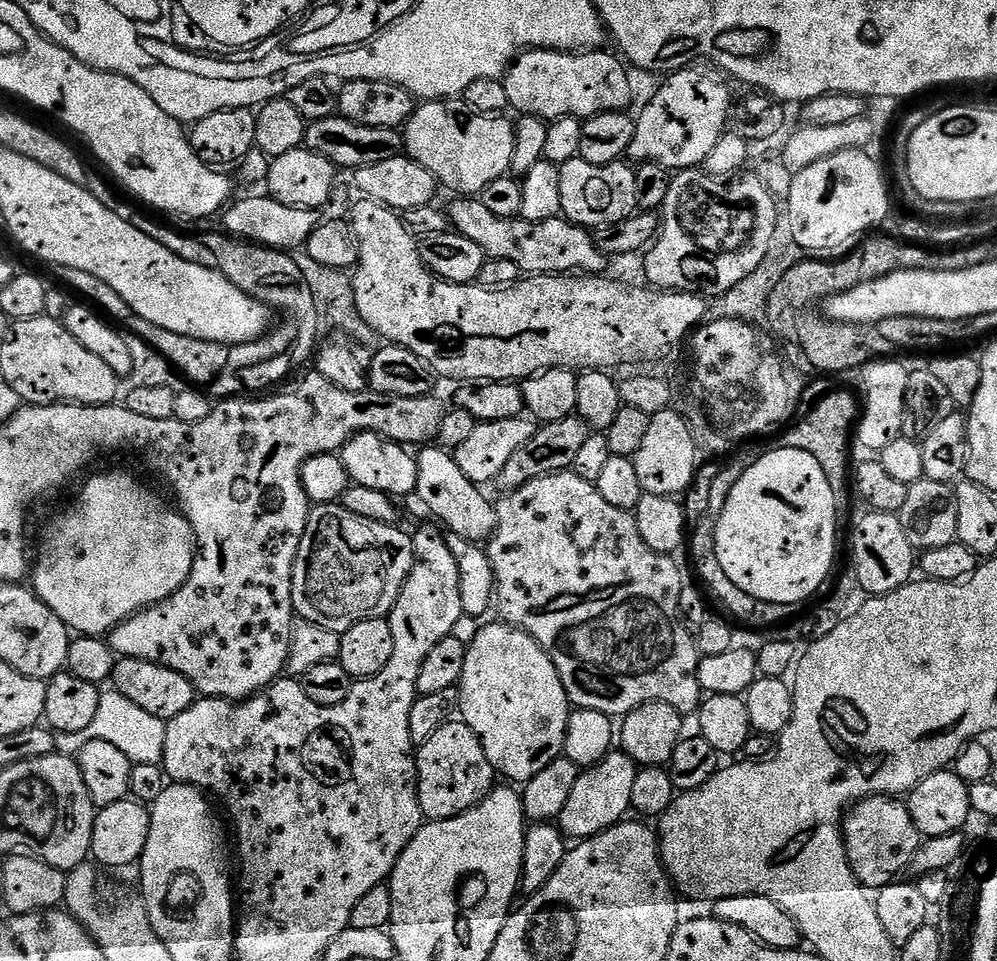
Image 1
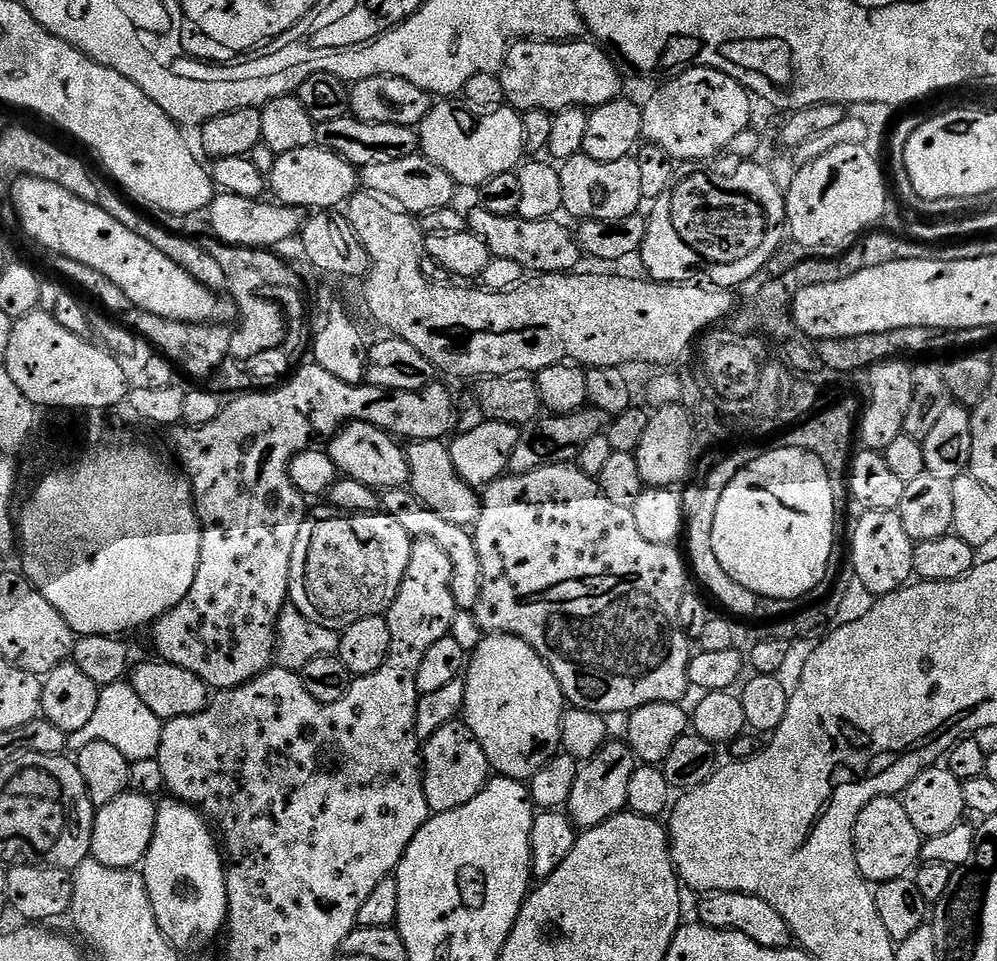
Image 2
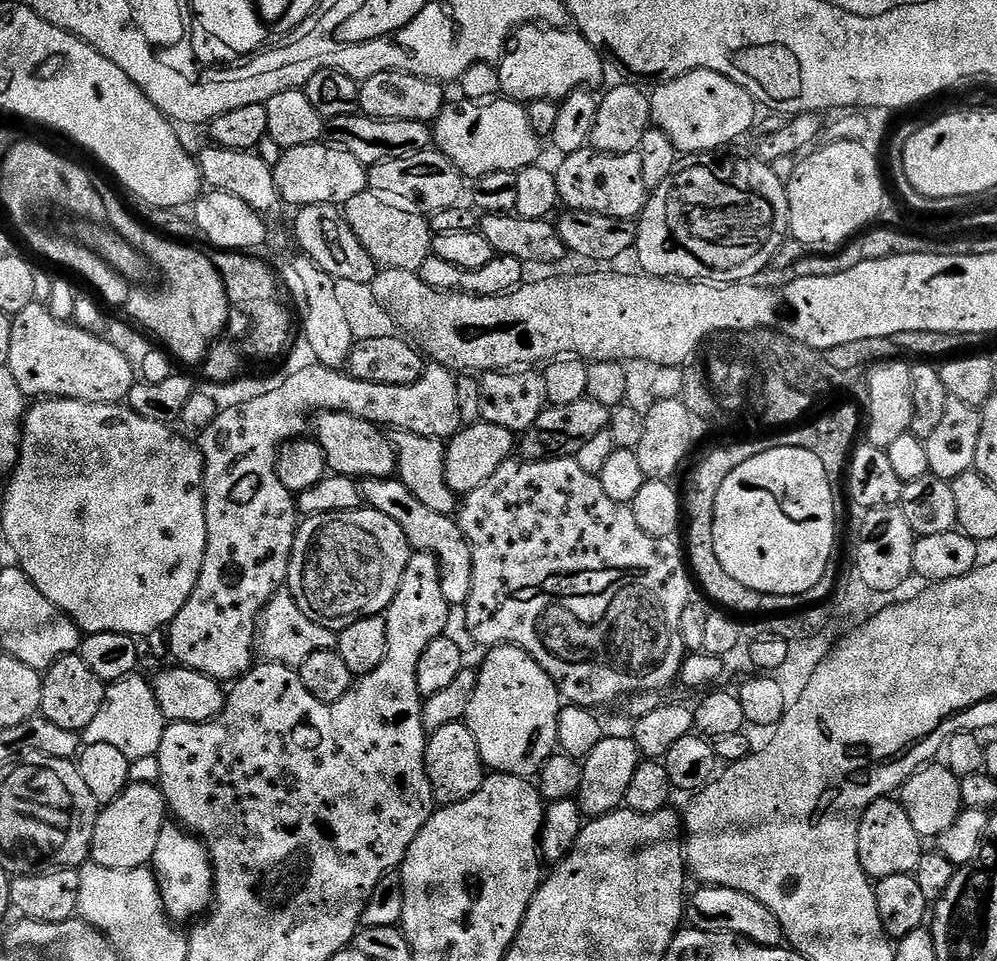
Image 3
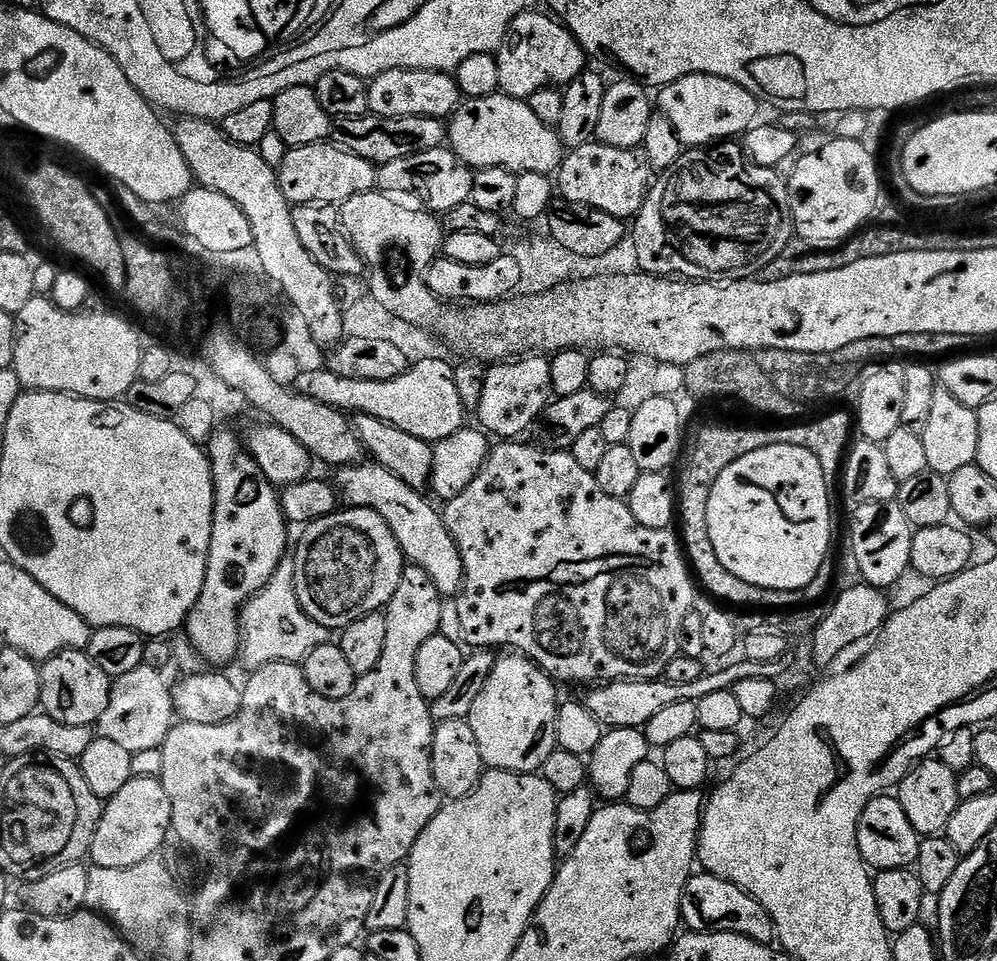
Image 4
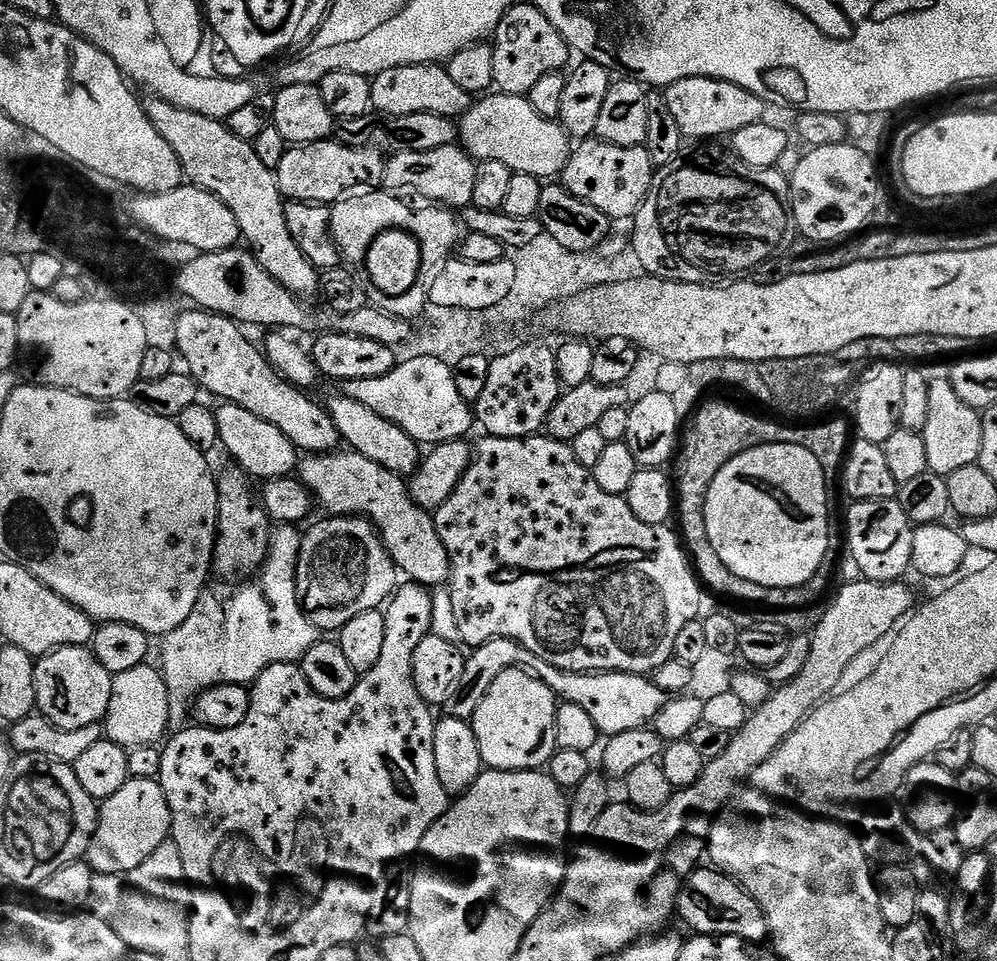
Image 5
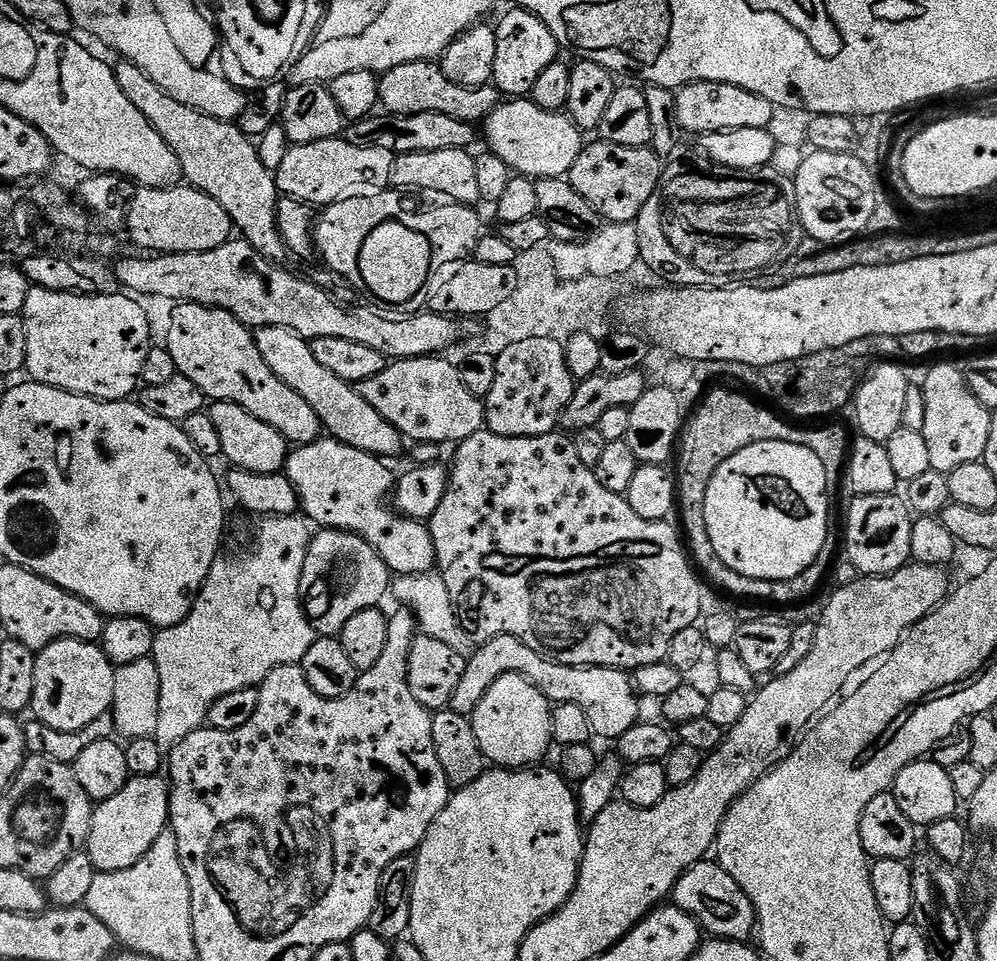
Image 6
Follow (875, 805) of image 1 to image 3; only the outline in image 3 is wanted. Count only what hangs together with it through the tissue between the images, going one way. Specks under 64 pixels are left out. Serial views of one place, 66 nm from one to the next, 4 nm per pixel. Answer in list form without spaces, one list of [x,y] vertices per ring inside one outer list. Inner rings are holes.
[[[899,799],[875,800],[862,814],[858,826],[858,858],[862,862],[864,873],[873,881],[890,878],[890,874],[915,873],[918,862],[926,851],[925,845],[920,844],[923,844],[922,838],[918,834],[918,830],[914,830],[914,825],[910,823],[910,818],[906,815],[906,810],[900,804]]]

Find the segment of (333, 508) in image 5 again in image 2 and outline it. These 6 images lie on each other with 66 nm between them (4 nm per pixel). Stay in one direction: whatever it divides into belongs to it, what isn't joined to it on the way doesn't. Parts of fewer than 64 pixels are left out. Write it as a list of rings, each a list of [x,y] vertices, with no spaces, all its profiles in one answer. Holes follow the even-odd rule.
[[[407,487],[394,488],[385,491],[382,496],[382,508],[387,515],[402,526],[412,537],[418,540],[433,540],[450,554],[452,563],[452,593],[457,609],[461,612],[472,612],[480,597],[480,579],[482,578],[482,566],[478,562],[478,550],[473,533],[462,526],[454,526],[454,522],[446,522],[446,518],[438,518],[423,504],[419,503],[415,494]]]

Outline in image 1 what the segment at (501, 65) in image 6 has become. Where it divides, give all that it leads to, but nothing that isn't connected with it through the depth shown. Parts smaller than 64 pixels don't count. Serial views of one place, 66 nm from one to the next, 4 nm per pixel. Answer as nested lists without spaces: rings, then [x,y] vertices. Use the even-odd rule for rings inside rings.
[[[533,48],[529,51],[520,53],[515,60],[508,66],[508,71],[504,73],[502,79],[506,86],[506,98],[508,99],[508,107],[514,113],[520,116],[537,116],[549,122],[558,118],[566,118],[567,116],[575,116],[577,120],[583,122],[589,120],[591,116],[598,114],[606,114],[607,112],[623,112],[629,106],[632,100],[632,80],[628,77],[629,69],[626,67],[625,61],[619,55],[611,56],[608,50],[589,50],[586,52],[554,52],[551,48]]]

